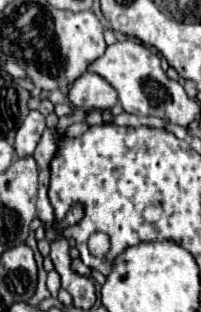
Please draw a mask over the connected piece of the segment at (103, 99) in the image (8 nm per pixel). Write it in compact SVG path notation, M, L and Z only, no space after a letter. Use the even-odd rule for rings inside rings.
M85 72L73 82L69 90L69 100L73 102L73 106L83 110L103 110L113 108L117 104L117 92L99 74Z

